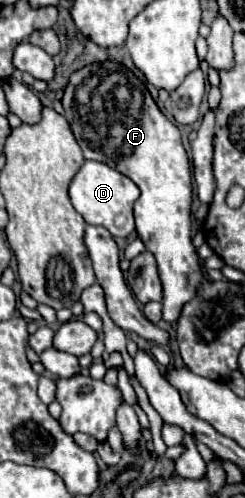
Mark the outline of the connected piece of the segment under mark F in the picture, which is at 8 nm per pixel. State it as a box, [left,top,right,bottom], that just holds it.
[61,61,203,323]

